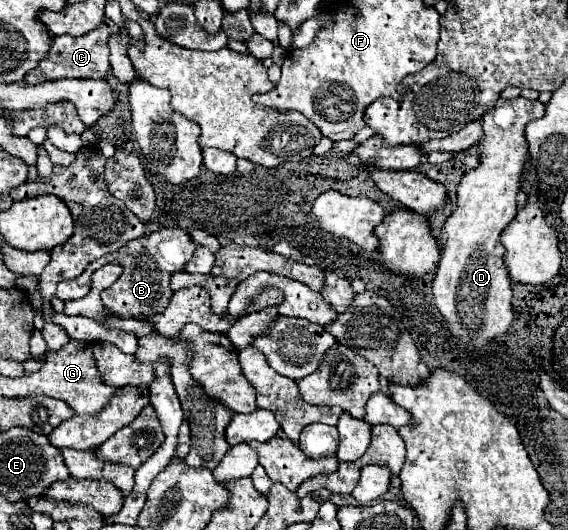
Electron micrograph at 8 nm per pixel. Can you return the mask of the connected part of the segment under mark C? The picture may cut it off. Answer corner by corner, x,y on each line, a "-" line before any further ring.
105,19
105,23
99,25
99,29
93,29
91,33
85,33
81,37
71,37
71,35
55,37
49,57
43,59
35,69
31,69
31,73
23,77
23,83
37,85
57,79
105,79
109,73
107,39
111,33
119,33
119,27
111,19

